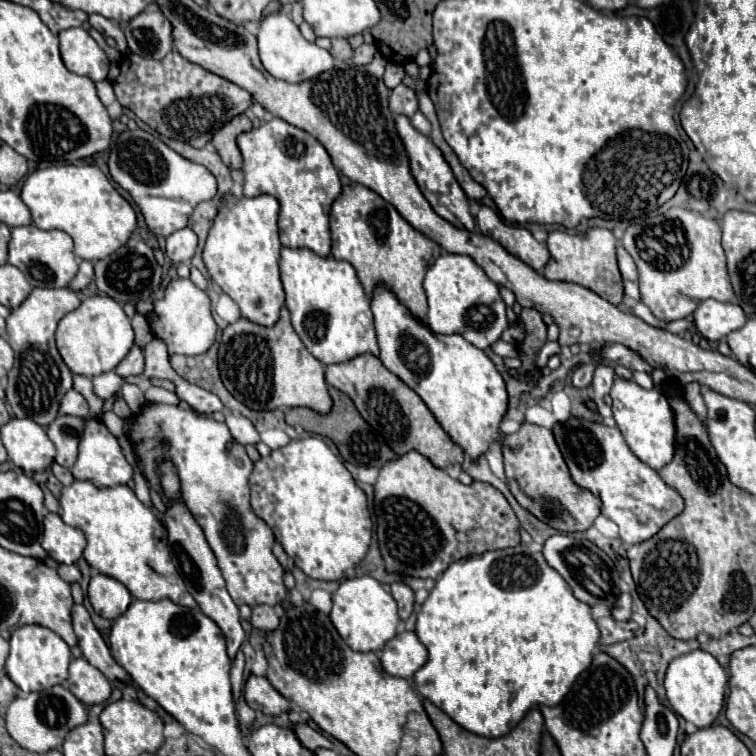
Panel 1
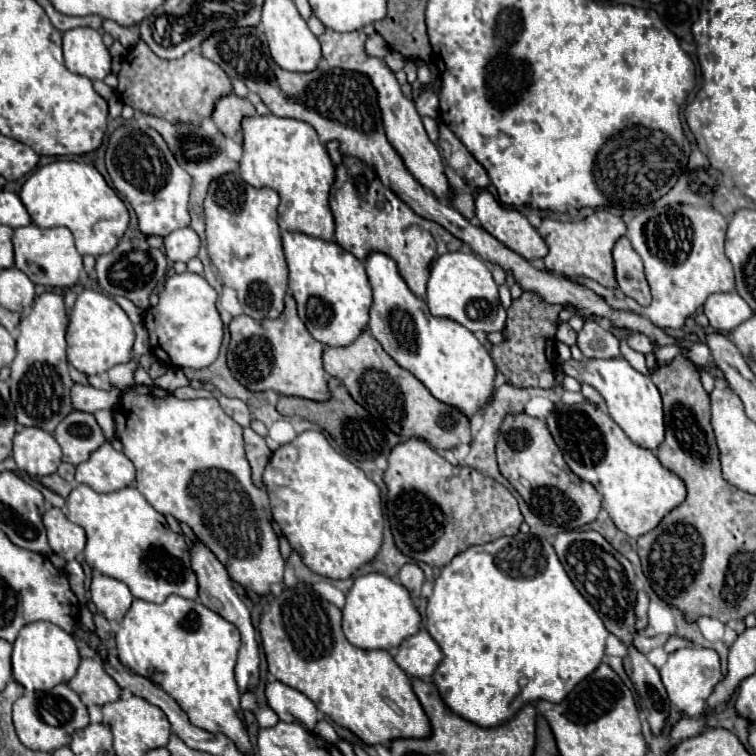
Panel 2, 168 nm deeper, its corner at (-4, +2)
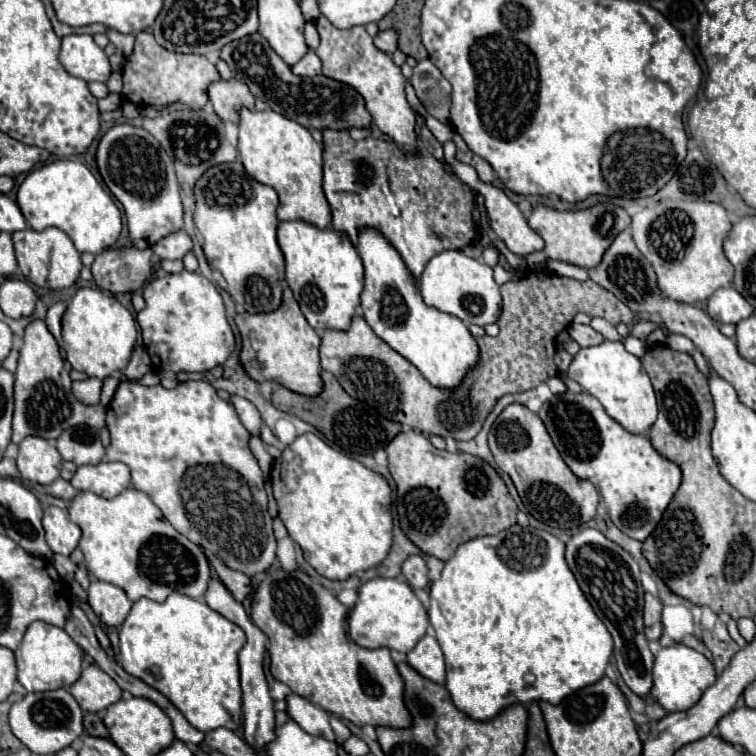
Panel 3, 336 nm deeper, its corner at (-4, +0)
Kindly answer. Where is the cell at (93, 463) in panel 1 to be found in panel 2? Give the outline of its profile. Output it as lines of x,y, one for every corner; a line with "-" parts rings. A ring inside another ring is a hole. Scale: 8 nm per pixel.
110,441
92,451
92,457
76,467
76,483
84,483
98,493
112,493
128,487
136,477
132,461
118,453

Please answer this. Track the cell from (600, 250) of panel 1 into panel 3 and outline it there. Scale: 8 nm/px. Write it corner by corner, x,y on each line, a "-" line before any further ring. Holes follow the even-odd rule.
608,201
592,205
590,209
582,211
558,211
538,203
532,207
528,225
546,241
546,247
540,253
530,253
526,257
528,269
544,269
546,259
558,259
590,269
600,263
604,251
610,247
614,237
626,227
630,227
630,215
622,207
616,207

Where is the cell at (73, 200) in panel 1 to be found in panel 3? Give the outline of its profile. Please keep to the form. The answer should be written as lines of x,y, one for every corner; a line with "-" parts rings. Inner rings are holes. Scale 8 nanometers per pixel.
58,159
54,163
42,165
26,175
18,187
18,207
24,219
34,231
46,227
62,229
74,243
74,247
84,253
100,253
116,243
122,231
122,215
114,205
112,197
100,187
90,169
78,161

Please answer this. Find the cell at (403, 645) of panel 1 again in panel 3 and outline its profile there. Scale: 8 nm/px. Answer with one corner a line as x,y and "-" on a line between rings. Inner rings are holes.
432,633
424,635
418,645
406,655
406,661
410,667
414,667
422,677
444,683
446,669
444,669
444,655
442,649

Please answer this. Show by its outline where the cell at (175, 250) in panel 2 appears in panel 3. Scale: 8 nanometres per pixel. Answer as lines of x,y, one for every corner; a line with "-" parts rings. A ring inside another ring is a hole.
176,231
154,243
152,251
160,259
182,259
188,251
192,251
192,241
184,231

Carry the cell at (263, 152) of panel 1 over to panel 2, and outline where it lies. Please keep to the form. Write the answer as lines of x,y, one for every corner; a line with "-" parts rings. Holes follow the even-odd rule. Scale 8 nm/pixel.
254,115
242,119
244,155
240,161
242,179
252,187
270,187
280,195
278,225
282,231
298,231
330,241
334,237
334,217
328,205
336,167
330,161
318,133
304,121
276,115

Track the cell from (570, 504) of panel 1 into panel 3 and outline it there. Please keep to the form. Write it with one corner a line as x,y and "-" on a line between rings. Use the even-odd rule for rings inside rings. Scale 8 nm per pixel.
520,403
508,405
494,421
488,443
496,465
512,477
518,495
532,517
556,529
574,529
596,515
596,507
586,507
584,483
568,469
542,419
528,407

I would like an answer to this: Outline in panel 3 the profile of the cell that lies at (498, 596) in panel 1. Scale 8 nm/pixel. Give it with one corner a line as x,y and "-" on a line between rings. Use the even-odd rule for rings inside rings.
512,525
506,531
500,531
498,535
486,535
486,537
476,537
470,539
466,543
462,543
456,553
446,561
442,575
438,581
432,583
430,587
430,609
428,609
428,617
430,623
436,631
436,639
444,651
446,657
446,689
452,695
454,705
464,711
466,715
470,715
472,719
478,721
486,721
496,717
502,707
510,705
510,703
530,703
530,701
548,701
552,705
560,703
566,695
570,695
572,691
592,685
596,681
600,681
604,677
604,669
610,661
614,643
612,643
612,635
608,633
608,629
604,627
602,619
594,613
592,605
588,603
586,595
582,593
576,577
572,575
572,571
568,569
568,563
564,559
564,541
560,541
558,537
554,537
552,533
544,531
544,529
534,529
534,527
520,527
520,525

